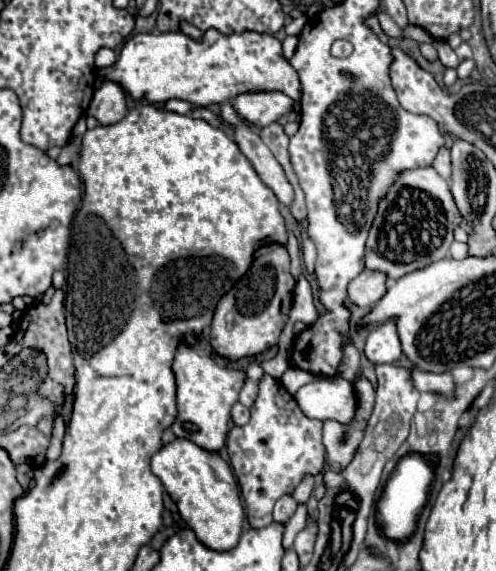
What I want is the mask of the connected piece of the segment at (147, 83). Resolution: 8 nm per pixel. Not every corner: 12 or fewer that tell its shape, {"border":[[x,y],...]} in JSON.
{"border":[[140,33],[98,69],[134,101],[302,97],[282,41]]}

